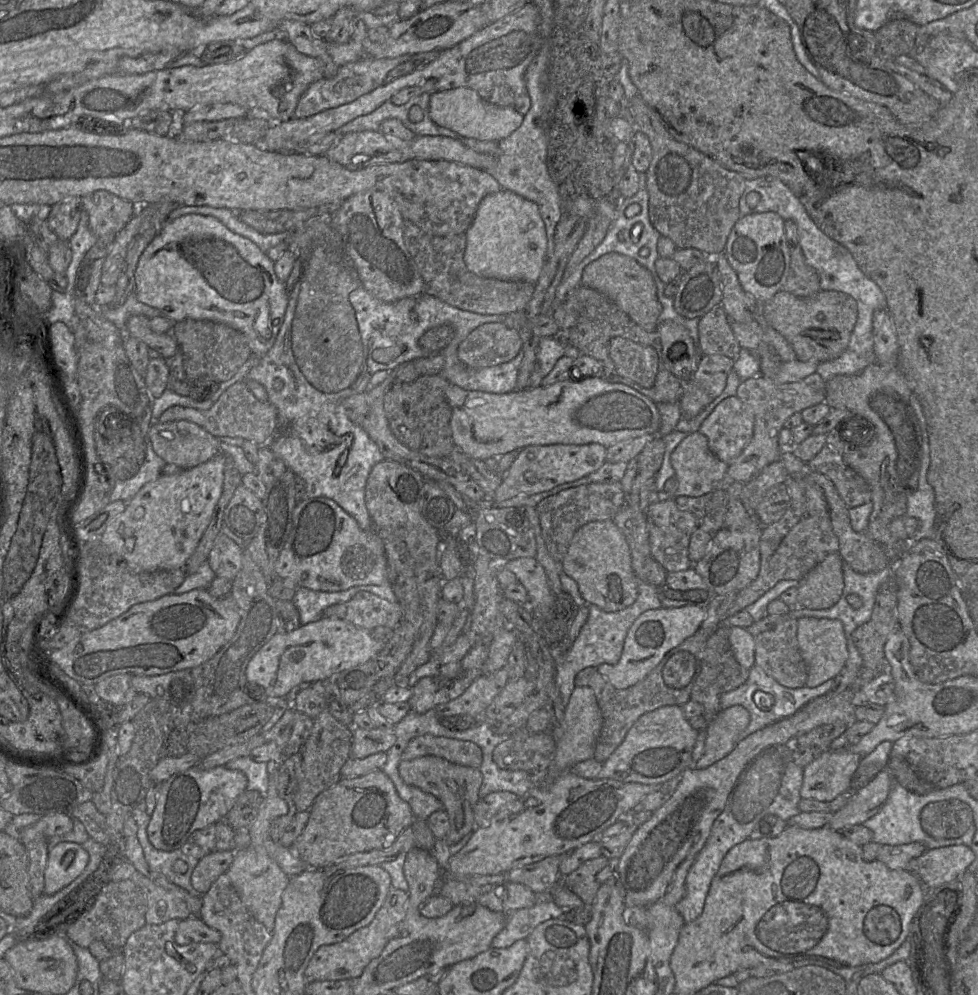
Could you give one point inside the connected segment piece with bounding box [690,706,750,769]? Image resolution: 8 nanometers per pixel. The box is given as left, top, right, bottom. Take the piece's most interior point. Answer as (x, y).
(722, 731)

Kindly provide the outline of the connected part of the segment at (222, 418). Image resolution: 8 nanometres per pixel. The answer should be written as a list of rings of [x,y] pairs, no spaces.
[[[239,381],[229,387],[208,410],[172,406],[161,414],[158,422],[179,420],[193,422],[217,438],[240,437],[257,445],[269,445],[268,443],[271,443],[271,439],[279,429],[276,407],[268,401],[258,400],[244,381]]]

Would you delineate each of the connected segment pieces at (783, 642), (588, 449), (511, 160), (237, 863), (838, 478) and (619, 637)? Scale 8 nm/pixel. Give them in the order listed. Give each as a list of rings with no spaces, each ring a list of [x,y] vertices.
[[[785,618],[773,629],[755,637],[755,665],[779,684],[788,688],[805,686],[808,671],[797,641],[797,620]]]
[[[598,443],[585,445],[532,445],[521,449],[505,475],[497,490],[488,495],[496,504],[518,494],[537,494],[554,487],[578,480],[598,470],[606,462],[607,448]]]
[[[550,39],[544,41],[539,53],[530,63],[524,75],[531,100],[530,108],[523,116],[521,125],[498,142],[499,154],[496,157],[496,164],[492,169],[486,169],[503,189],[519,194],[537,204],[545,227],[547,257],[553,253],[556,226],[563,217],[563,201],[547,167],[549,111],[547,110],[545,89],[549,58]]]
[[[275,761],[267,763],[268,789],[256,819],[248,828],[251,843],[247,848],[235,851],[233,862],[226,872],[247,910],[269,932],[274,929],[275,916],[281,906],[283,892],[290,881],[290,877],[269,857],[264,847],[264,842],[269,837],[269,828],[272,821],[287,813],[286,803],[278,797],[276,790],[276,772],[278,771],[279,763]]]
[[[839,429],[834,430],[826,434],[824,446],[807,462],[807,467],[826,476],[848,508],[871,502],[871,490],[867,482],[844,462],[843,455],[835,449],[835,436],[838,436]]]
[[[638,579],[638,596],[633,604],[616,612],[606,612],[594,604],[588,604],[589,614],[578,637],[569,651],[557,657],[555,683],[564,707],[574,690],[576,675],[587,667],[597,668],[601,664],[616,664],[621,658],[625,637],[635,619],[643,612],[663,608],[656,587]]]

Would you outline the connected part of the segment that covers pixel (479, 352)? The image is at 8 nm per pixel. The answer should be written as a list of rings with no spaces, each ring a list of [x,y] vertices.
[[[503,322],[484,323],[459,344],[459,360],[469,368],[492,367],[512,360],[522,349],[517,330]]]

